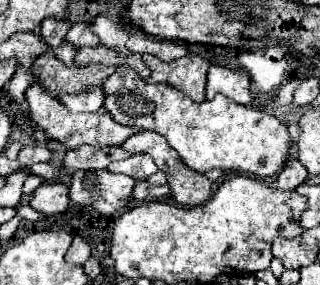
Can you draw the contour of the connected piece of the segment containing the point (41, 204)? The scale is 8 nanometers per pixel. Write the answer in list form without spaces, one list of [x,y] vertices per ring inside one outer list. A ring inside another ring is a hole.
[[[41,184],[33,190],[29,206],[45,216],[65,212],[69,206],[69,190],[65,184]]]

